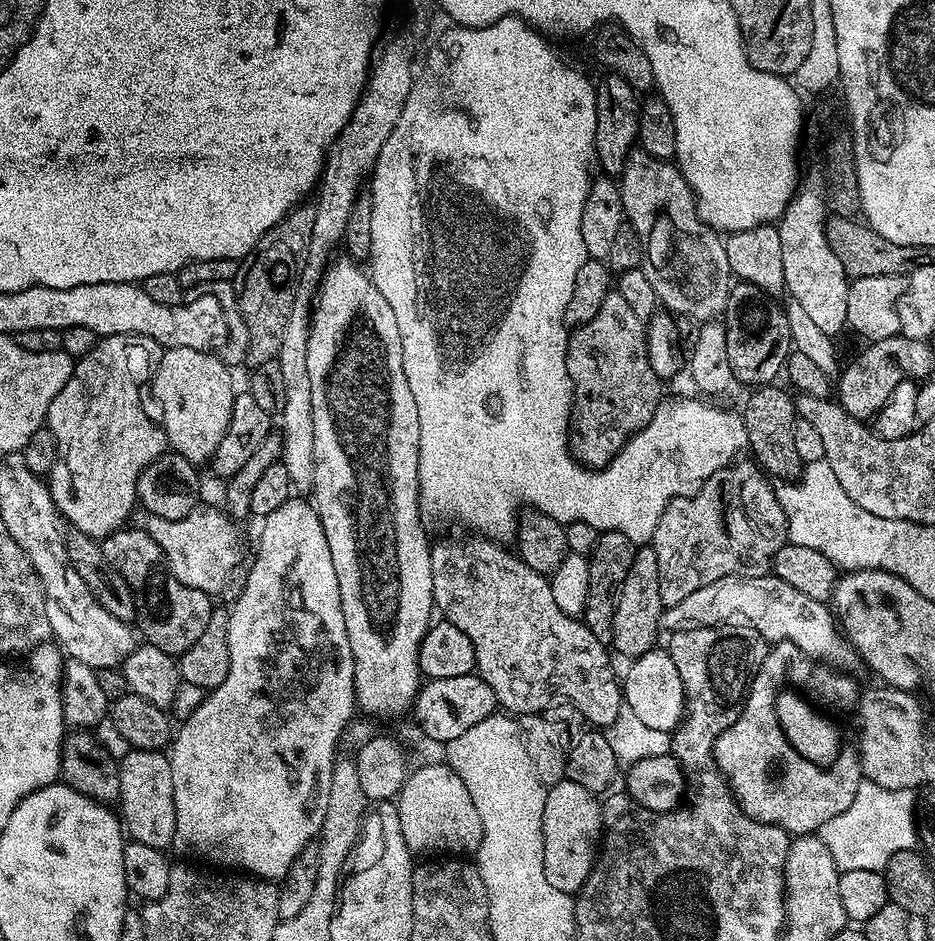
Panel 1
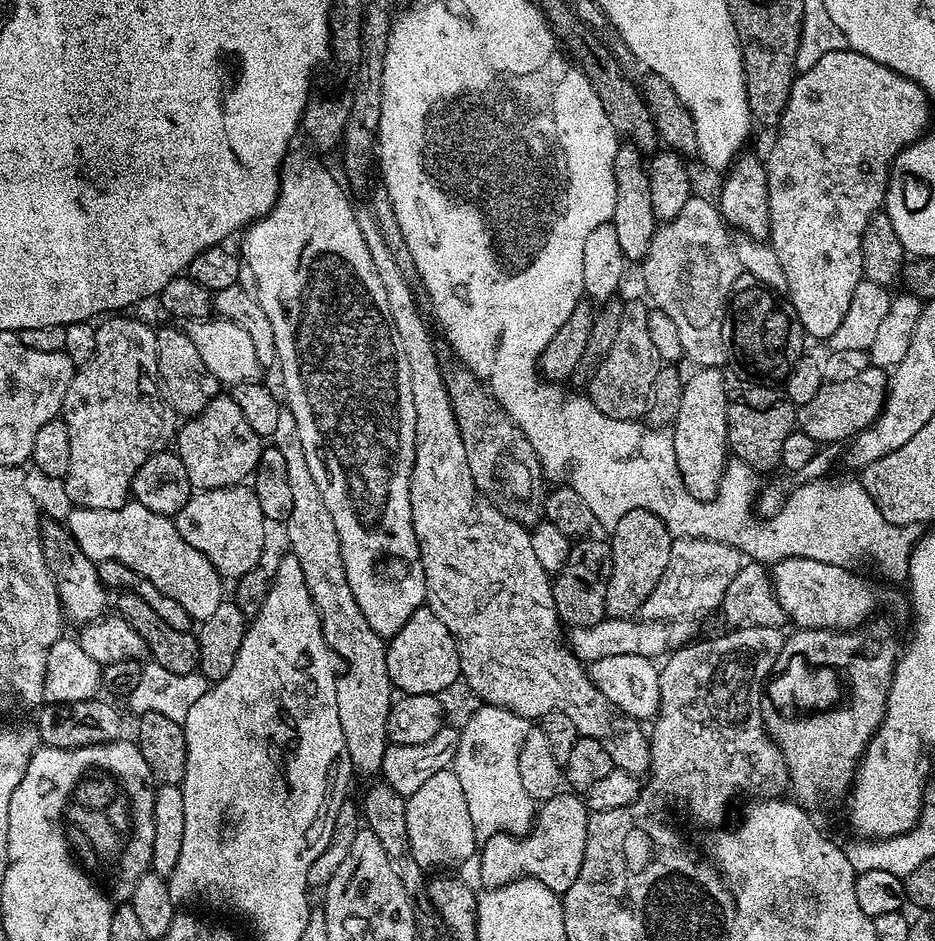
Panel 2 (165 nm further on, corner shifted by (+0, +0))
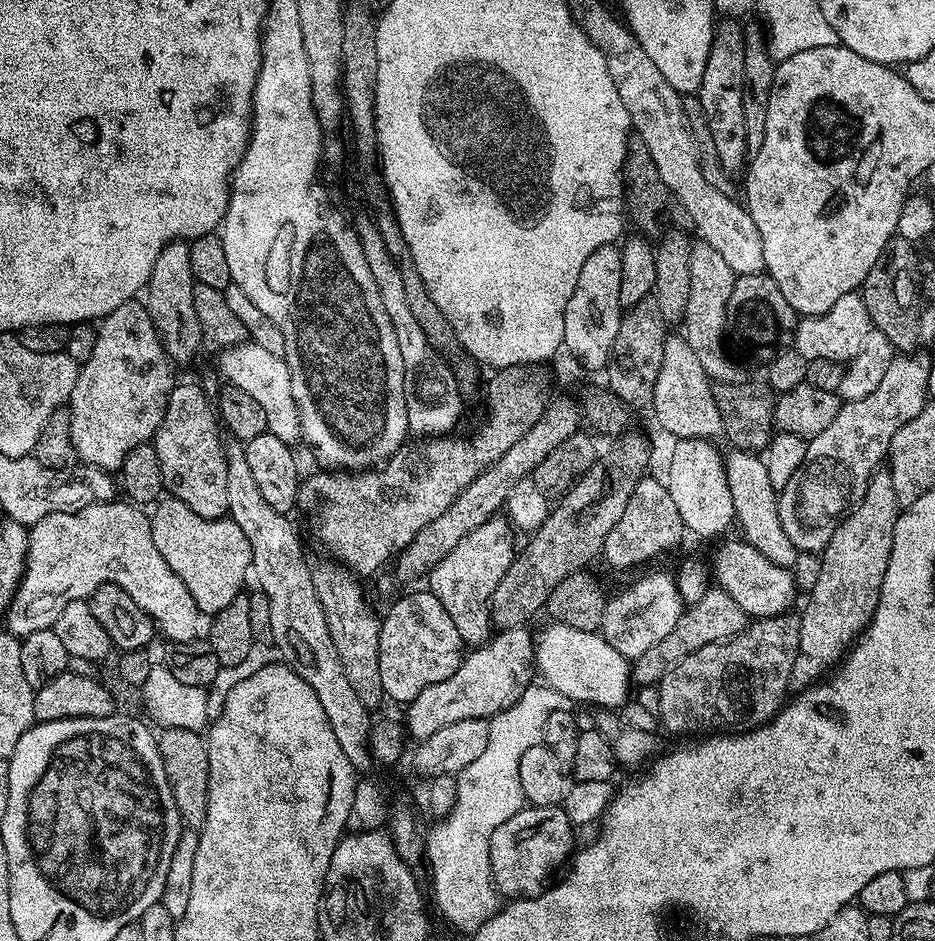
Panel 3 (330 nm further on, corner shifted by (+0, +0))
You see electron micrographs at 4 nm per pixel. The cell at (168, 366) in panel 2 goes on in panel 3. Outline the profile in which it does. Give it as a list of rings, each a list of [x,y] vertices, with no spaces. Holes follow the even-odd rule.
[[[168,243],[158,254],[158,262],[154,262],[154,270],[148,279],[146,307],[156,332],[164,343],[164,351],[177,365],[190,363],[199,354],[200,344],[205,343],[204,331],[198,322],[198,314],[194,310],[195,285],[188,244]]]

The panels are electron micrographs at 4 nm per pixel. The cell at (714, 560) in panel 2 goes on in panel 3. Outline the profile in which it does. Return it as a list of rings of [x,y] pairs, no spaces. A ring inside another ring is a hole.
[[[654,572],[634,581],[625,592],[618,593],[613,600],[611,597],[605,603],[599,633],[606,642],[610,642],[610,646],[614,646],[614,650],[618,650],[618,654],[631,662],[646,654],[650,646],[655,646],[661,638],[670,634],[670,630],[674,630],[685,607],[675,575],[667,576],[664,572]]]

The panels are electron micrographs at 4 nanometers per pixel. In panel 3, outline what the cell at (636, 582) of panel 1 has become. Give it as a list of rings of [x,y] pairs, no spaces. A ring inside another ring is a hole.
[[[648,474],[634,486],[622,518],[606,535],[602,556],[608,559],[612,568],[632,568],[651,556],[660,556],[670,551],[683,536],[686,536],[686,529],[682,514],[678,514],[678,506],[674,506],[674,498],[670,498],[667,483],[660,481],[659,484],[652,474]]]

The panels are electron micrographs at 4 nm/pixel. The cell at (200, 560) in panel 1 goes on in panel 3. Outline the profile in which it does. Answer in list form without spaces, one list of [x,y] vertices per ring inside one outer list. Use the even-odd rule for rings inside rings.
[[[113,498],[107,504],[91,504],[77,512],[55,512],[31,525],[28,533],[28,559],[24,561],[24,576],[20,579],[20,587],[12,596],[6,613],[6,627],[13,636],[23,638],[38,630],[51,628],[52,623],[62,614],[62,606],[66,602],[87,600],[88,595],[100,584],[116,584],[146,615],[156,623],[159,635],[172,640],[173,645],[200,642],[207,637],[212,617],[206,615],[190,598],[190,590],[186,584],[166,566],[162,554],[158,554],[158,546],[154,546],[152,537],[152,521],[143,507],[132,502],[119,504]]]

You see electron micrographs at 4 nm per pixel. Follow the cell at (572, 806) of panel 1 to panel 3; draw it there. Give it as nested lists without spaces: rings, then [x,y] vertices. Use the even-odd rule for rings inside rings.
[[[525,806],[509,820],[502,822],[502,826],[494,830],[488,847],[488,867],[492,870],[492,882],[497,893],[509,892],[512,898],[535,897],[545,887],[544,879],[573,855],[572,832],[574,826],[560,806]]]

